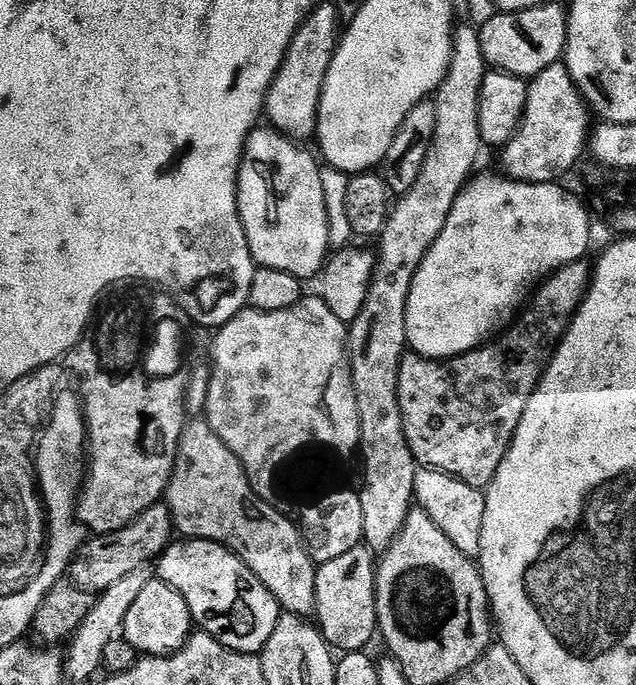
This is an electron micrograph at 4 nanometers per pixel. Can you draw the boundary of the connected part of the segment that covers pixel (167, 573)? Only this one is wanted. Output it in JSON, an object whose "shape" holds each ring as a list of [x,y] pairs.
{"shape":[[[188,538],[183,542],[164,550],[158,560],[159,575],[183,593],[197,621],[238,611],[244,600],[244,564],[232,553],[235,551],[215,540]]]}

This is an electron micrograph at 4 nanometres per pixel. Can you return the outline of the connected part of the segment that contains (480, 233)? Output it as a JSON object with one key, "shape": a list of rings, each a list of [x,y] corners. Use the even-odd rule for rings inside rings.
{"shape":[[[556,170],[496,174],[491,177],[489,184],[480,184],[473,192],[461,192],[442,234],[438,234],[430,254],[426,254],[418,270],[413,292],[408,295],[406,330],[408,343],[415,351],[433,358],[451,358],[480,347],[513,323],[514,317],[529,299],[528,287],[535,282],[536,275],[543,268],[550,267],[567,252],[589,243],[593,235],[593,209],[589,201],[577,192],[571,179],[560,174]]]}

